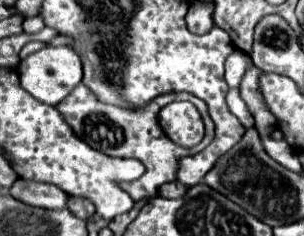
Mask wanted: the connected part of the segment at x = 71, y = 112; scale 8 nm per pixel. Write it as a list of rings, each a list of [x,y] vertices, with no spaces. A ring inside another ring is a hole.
[[[78,84],[78,88],[74,88],[74,92],[70,92],[70,96],[66,96],[66,100],[62,100],[58,106],[58,112],[64,116],[64,120],[68,122],[70,128],[74,128],[74,134],[84,140],[90,148],[96,148],[108,156],[124,156],[124,158],[136,158],[144,164],[146,174],[142,174],[138,180],[122,184],[122,188],[132,196],[132,200],[142,200],[142,198],[154,198],[158,194],[158,186],[166,184],[166,182],[174,182],[176,180],[176,168],[178,168],[178,158],[182,156],[192,156],[202,152],[212,140],[214,140],[214,122],[208,114],[206,102],[202,102],[200,98],[188,94],[188,92],[174,92],[174,94],[164,94],[158,96],[156,100],[152,100],[144,110],[128,110],[128,108],[118,108],[118,106],[110,106],[110,104],[102,104],[84,84]],[[174,100],[190,100],[196,104],[196,108],[200,110],[204,124],[206,124],[206,136],[204,140],[194,146],[194,148],[182,148],[178,144],[174,144],[166,134],[162,134],[160,130],[160,122],[158,122],[158,112],[174,102]]]

